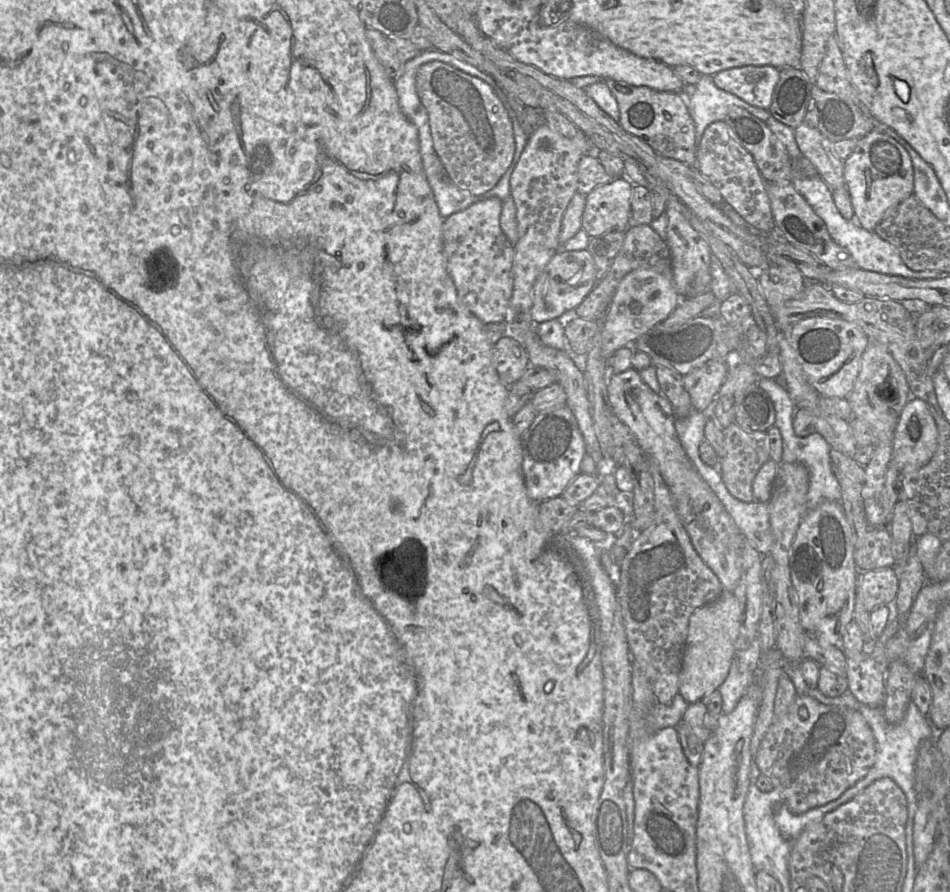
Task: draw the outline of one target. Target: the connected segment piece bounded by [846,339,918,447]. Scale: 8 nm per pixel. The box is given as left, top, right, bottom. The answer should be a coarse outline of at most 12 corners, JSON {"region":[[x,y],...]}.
{"region":[[869,339],[846,400],[872,446],[892,441],[918,399],[883,344]]}

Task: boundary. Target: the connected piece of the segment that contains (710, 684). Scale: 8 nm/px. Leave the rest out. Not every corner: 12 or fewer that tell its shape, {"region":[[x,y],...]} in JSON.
{"region":[[731,592],[690,616],[678,684],[688,704],[726,680],[742,605]]}

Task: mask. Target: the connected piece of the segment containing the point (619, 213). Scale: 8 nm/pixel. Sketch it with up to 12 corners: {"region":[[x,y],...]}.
{"region":[[615,178],[586,195],[590,237],[630,227],[634,184]]}

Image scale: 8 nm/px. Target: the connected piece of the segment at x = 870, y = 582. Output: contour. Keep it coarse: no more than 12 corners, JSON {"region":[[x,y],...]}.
{"region":[[893,567],[858,572],[856,611],[895,601]]}

